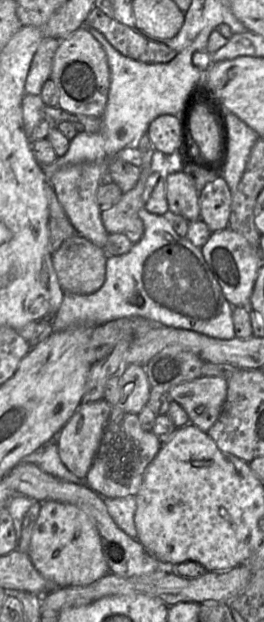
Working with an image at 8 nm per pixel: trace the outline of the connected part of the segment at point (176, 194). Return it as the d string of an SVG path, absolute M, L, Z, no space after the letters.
M183 170L166 177L166 198L169 215L180 215L189 222L200 219L200 194Z

